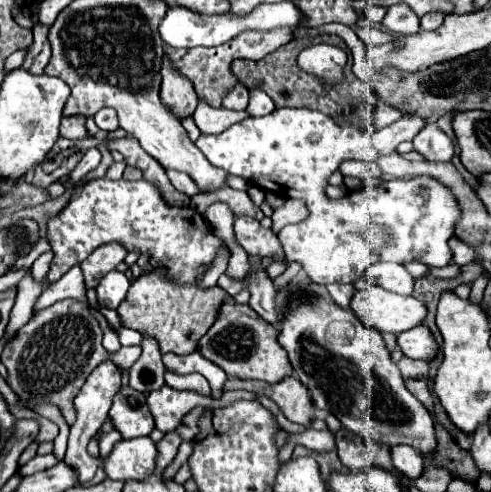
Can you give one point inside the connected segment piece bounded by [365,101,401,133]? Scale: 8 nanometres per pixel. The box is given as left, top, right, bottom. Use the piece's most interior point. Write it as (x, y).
(384, 114)

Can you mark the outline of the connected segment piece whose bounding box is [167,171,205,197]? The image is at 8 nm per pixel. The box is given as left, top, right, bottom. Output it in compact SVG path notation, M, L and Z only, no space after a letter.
M167 171L167 177L169 177L171 185L173 185L177 191L185 193L187 197L193 197L193 195L197 195L197 193L205 193L191 177L187 177L187 175L181 173L181 171Z

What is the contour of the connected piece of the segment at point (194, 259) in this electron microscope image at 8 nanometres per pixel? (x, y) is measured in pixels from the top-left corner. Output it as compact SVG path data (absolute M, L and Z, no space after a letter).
M107 177L87 181L77 191L77 195L67 203L67 207L63 207L63 211L59 211L59 215L51 217L51 221L47 223L47 241L55 253L55 257L51 261L51 271L47 275L47 283L55 283L57 279L61 279L73 265L85 261L97 247L107 245L107 243L119 243L127 251L137 251L139 255L149 255L151 267L163 269L171 281L175 281L179 285L191 285L191 283L199 281L199 277L211 267L217 251L221 247L225 247L223 239L219 239L213 233L213 229L207 225L207 221L203 219L203 215L199 211L195 211L191 207L167 205L161 191L147 179L111 181Z

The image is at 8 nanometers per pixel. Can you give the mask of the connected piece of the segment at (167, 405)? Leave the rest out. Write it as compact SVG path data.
M163 385L157 391L151 391L147 397L147 405L149 409L155 409L155 423L157 429L163 433L175 431L181 423L183 417L203 405L203 407L219 407L221 401L213 399L213 397L203 397L195 391L175 391L167 385Z

